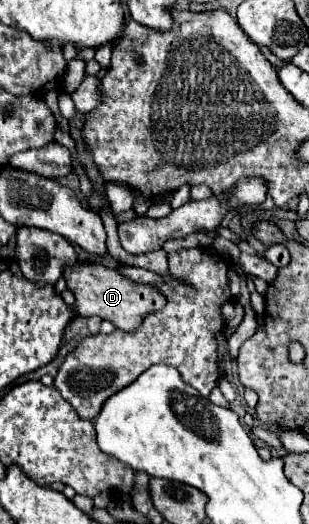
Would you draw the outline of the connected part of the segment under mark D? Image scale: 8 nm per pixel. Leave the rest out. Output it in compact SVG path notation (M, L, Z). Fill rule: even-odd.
M75 263L73 269L63 273L67 289L75 295L75 311L79 317L101 317L109 319L115 327L123 331L133 331L141 325L143 317L149 311L157 311L165 305L165 297L155 291L151 285L137 285L125 277L121 277L115 269L109 269L101 263Z

